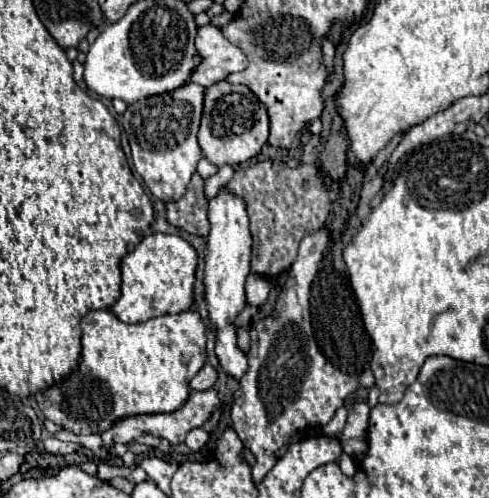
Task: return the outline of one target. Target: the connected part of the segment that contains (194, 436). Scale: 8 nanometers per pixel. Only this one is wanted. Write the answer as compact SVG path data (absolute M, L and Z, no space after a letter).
M203 428L191 430L191 432L185 436L185 444L187 444L191 450L201 450L207 440L209 440L209 434L207 434Z

